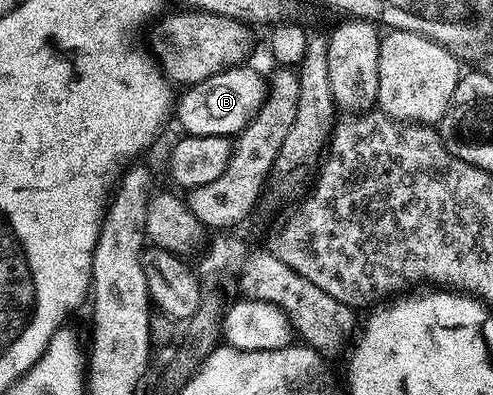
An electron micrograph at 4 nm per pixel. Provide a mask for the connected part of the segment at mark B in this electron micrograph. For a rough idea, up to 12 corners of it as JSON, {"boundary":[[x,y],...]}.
{"boundary":[[247,64],[187,86],[174,105],[187,136],[238,135],[263,106]]}

